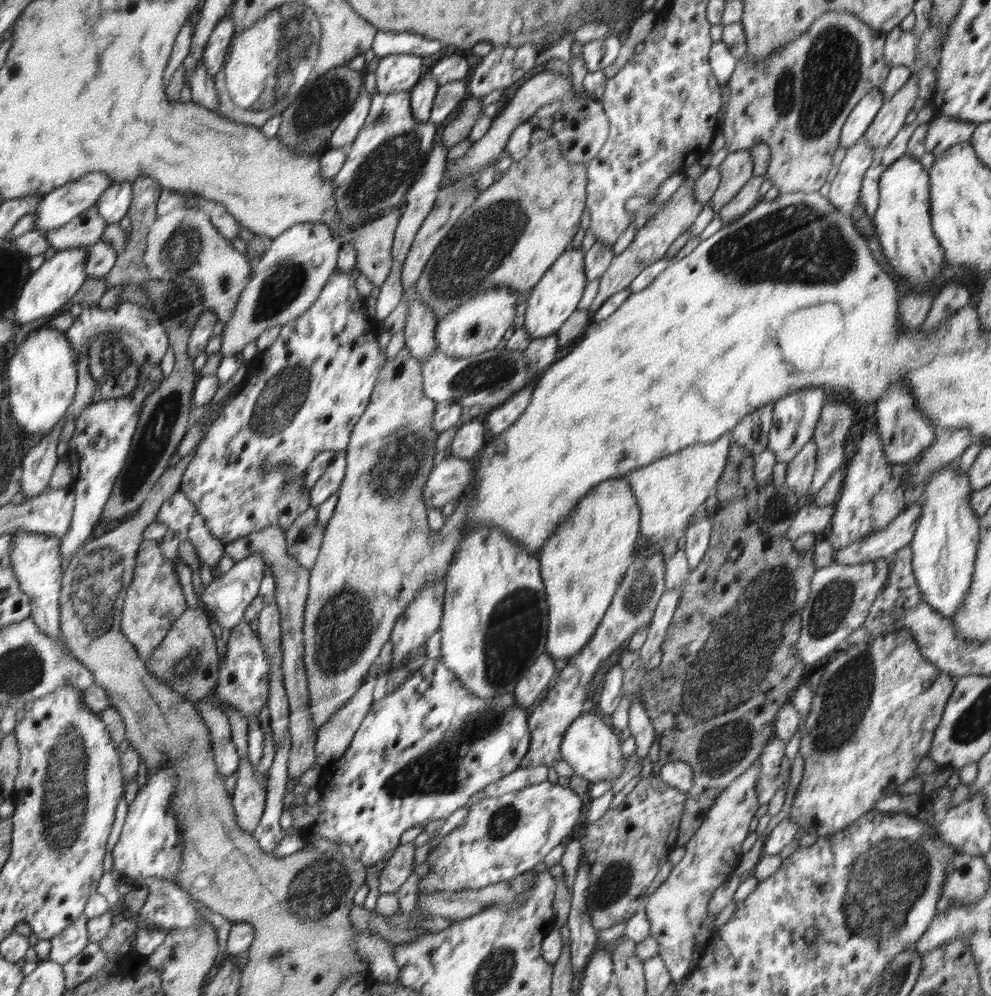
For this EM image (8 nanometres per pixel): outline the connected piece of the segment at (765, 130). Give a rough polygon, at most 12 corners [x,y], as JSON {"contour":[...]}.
{"contour":[[826,12],[739,59],[720,124],[780,195],[826,182],[888,32]]}

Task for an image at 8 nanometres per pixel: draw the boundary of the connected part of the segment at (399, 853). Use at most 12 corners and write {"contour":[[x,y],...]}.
{"contour":[[402,844],[377,877],[395,893],[414,872],[415,844]]}

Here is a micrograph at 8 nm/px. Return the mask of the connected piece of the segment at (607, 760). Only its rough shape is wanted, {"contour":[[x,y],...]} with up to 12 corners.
{"contour":[[589,711],[560,744],[575,776],[611,785],[626,770],[622,738]]}

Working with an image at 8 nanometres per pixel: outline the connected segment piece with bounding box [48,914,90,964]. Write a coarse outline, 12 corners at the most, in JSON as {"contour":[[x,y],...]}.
{"contour":[[82,914],[52,937],[48,959],[66,964],[90,941]]}

